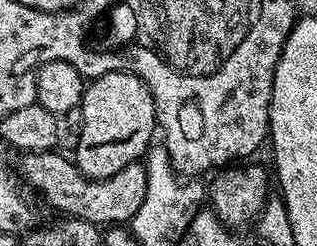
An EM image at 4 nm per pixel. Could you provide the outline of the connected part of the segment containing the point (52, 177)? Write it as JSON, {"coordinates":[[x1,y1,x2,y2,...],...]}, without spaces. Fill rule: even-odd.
{"coordinates":[[55,148,47,151,29,151,20,157,20,162,18,159,17,174,28,191,31,189,33,193,40,194,53,209,60,210,58,212,60,215,80,218,86,222,92,222,100,228,107,228,112,224,127,224,130,223,133,216,137,216,137,208,141,208,142,202,145,201,146,165,130,162,125,168,121,168,121,172,113,172,113,176,108,178,87,178,68,155,66,158,65,155,58,154,58,152,59,150]]}

